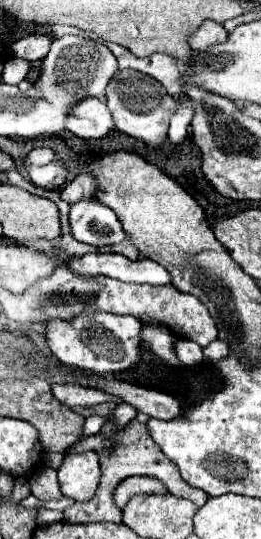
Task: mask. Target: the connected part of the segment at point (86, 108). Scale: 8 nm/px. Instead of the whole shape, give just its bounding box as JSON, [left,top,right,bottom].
[67,97,116,139]

